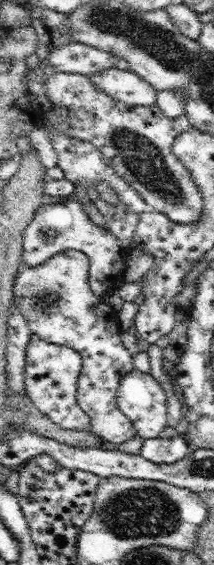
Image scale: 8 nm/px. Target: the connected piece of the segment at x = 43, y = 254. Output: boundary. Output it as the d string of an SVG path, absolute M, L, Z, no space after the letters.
M79 200L66 202L45 202L38 208L34 218L23 234L22 265L36 267L44 264L48 258L63 251L78 250L89 258L89 285L96 296L104 296L120 289L124 283L123 269L126 259L125 251L118 239L109 233L106 227L92 224Z

